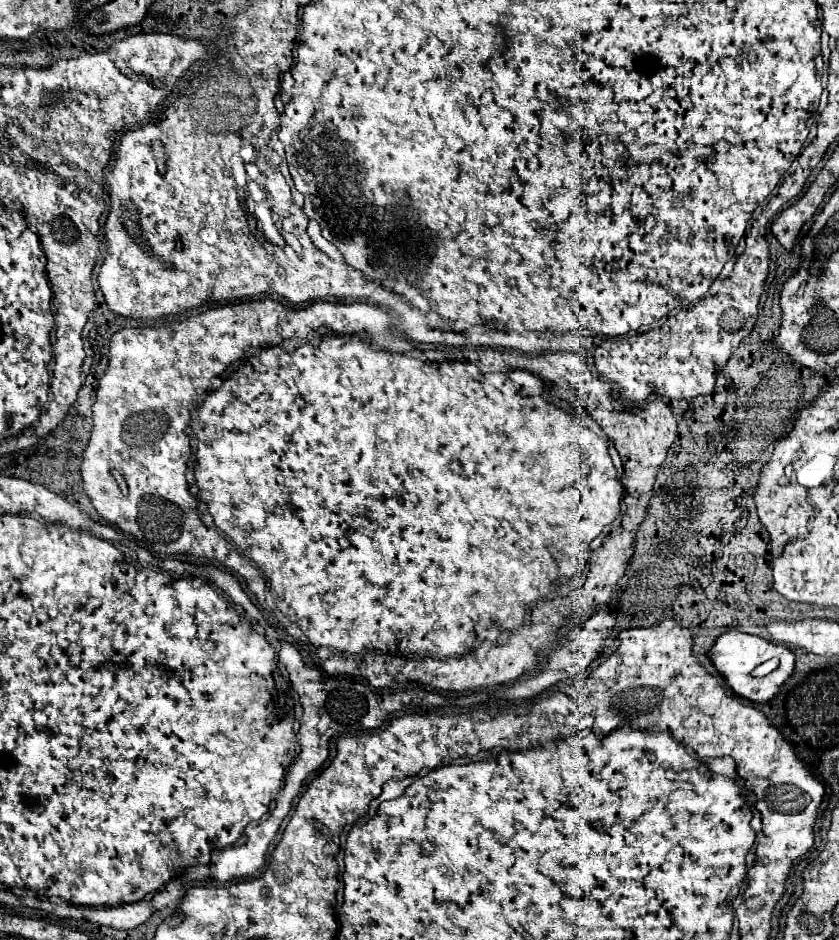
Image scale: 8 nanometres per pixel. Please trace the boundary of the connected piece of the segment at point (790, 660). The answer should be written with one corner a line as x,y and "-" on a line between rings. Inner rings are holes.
726,631
726,633
722,633
714,641
714,645
710,647
708,659
724,675
726,683
732,687
732,691
736,695
746,697
746,699
750,699
754,703
764,703
764,701
772,699
776,695
776,691
780,689
780,683
784,683
788,679
788,675
792,673
792,667
794,667
794,653
786,645
772,643
768,639
762,639
762,637
756,637
756,635
748,635
748,633
742,633
742,631
-
770,657
778,657
780,659
778,669
772,671
766,677
754,677
752,669
758,663
762,663
762,661
766,661

